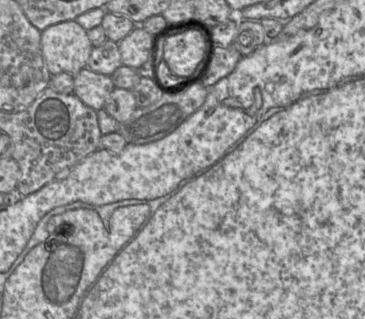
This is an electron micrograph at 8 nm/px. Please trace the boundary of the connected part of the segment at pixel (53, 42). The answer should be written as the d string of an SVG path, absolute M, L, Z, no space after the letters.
M75 20L60 22L41 31L41 50L52 76L61 73L74 75L86 68L92 49L86 30Z

